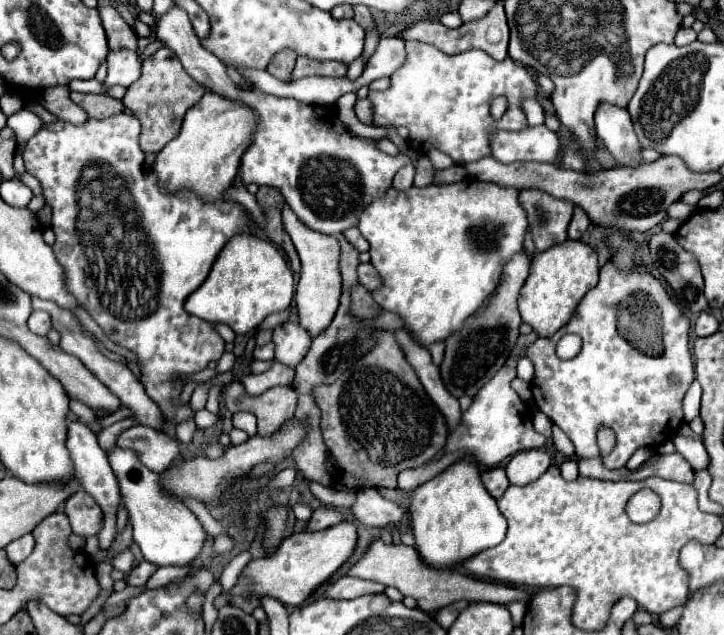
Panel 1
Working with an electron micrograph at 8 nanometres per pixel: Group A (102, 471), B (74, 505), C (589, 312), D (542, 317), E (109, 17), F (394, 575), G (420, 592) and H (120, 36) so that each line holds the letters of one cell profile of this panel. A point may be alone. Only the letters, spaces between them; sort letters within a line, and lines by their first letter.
A
B
C
D
E H
F G

